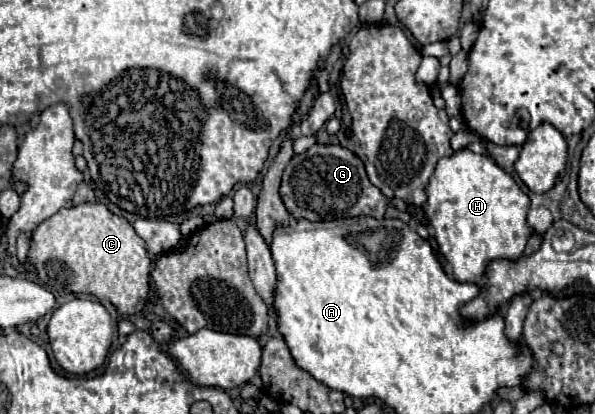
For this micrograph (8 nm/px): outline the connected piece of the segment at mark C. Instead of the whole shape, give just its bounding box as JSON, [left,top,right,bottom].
[29,203,151,315]

